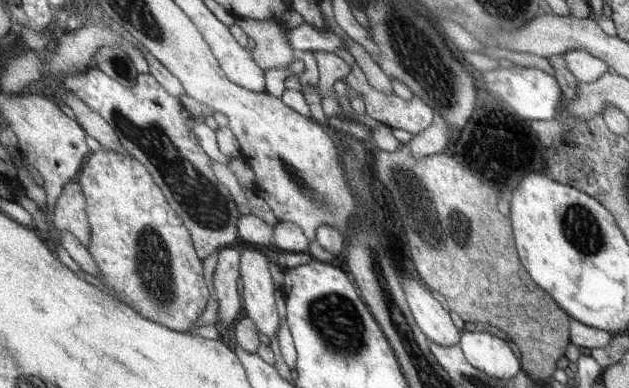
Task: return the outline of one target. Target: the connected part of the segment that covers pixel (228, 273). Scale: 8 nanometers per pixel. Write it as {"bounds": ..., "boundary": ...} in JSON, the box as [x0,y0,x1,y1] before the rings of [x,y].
{"bounds":[214,248,241,326],"boundary":[[[233,248],[218,250],[218,262],[214,270],[214,287],[219,299],[218,321],[226,326],[239,318],[241,295],[239,295],[239,251]]]}

